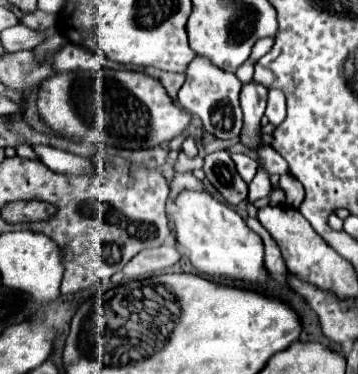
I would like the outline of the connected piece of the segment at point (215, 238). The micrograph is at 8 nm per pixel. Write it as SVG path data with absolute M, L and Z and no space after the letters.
M183 192L175 200L177 212L171 218L179 246L185 250L191 266L209 278L239 280L249 284L267 284L269 272L263 260L263 242L259 234L247 228L243 218L227 204L211 198L207 192Z

